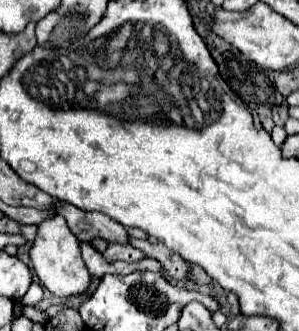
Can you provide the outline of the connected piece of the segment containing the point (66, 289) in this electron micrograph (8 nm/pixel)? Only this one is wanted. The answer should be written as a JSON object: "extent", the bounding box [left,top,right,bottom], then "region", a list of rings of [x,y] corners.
{"extent":[29,218,91,298],"region":[[[51,218],[39,224],[39,234],[33,242],[33,248],[29,252],[33,262],[33,274],[39,278],[41,286],[49,290],[57,298],[69,298],[69,296],[83,296],[91,284],[91,274],[81,258],[79,240],[69,230],[65,218]]]}

